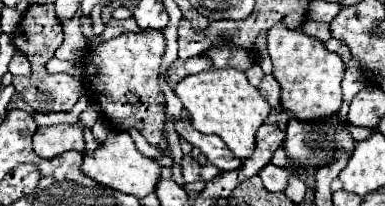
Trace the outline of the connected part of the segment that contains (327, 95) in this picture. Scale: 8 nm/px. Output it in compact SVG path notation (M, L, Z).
M285 25L269 29L267 49L273 61L273 77L281 85L281 105L285 111L291 111L299 121L319 121L319 117L333 117L339 113L345 65L337 53L327 51L319 39L307 37L301 31L291 31Z

